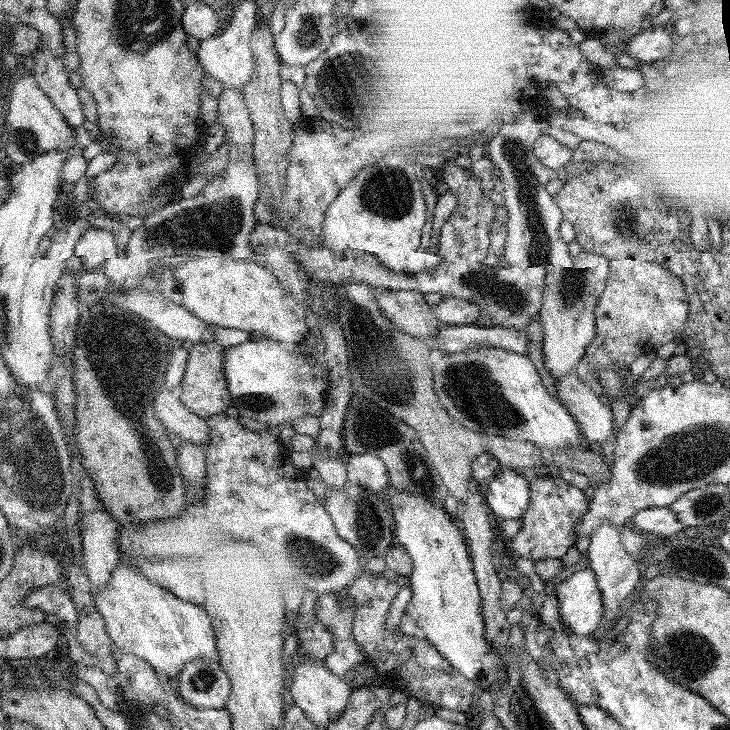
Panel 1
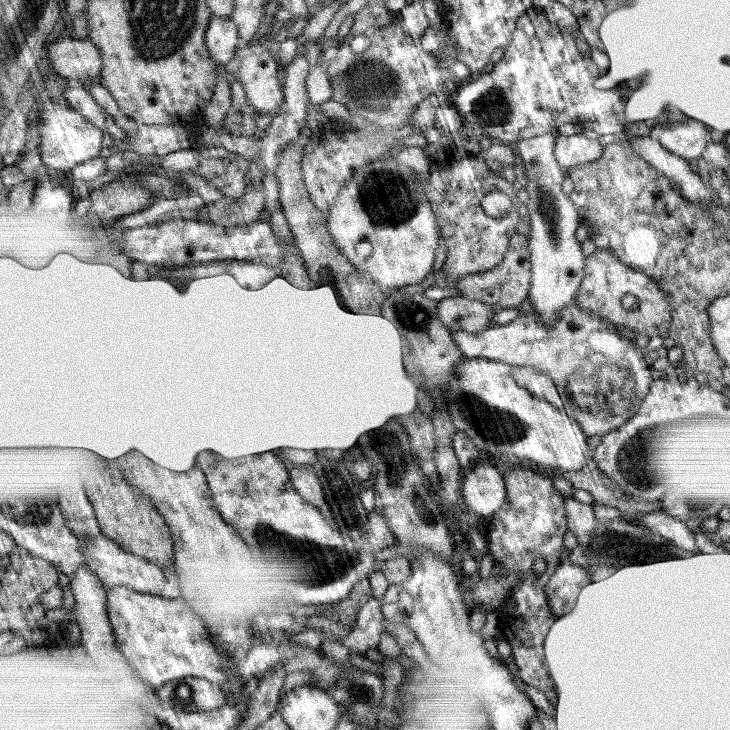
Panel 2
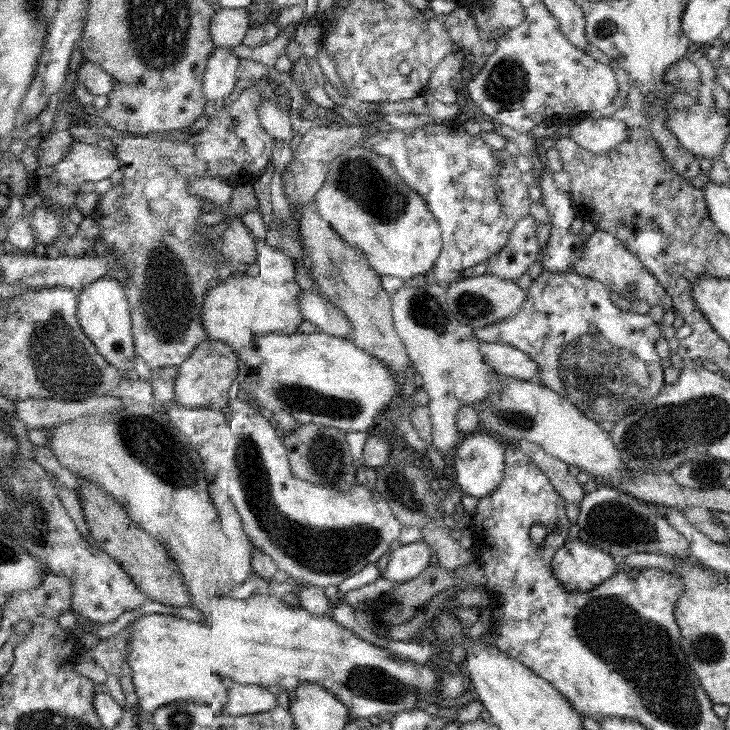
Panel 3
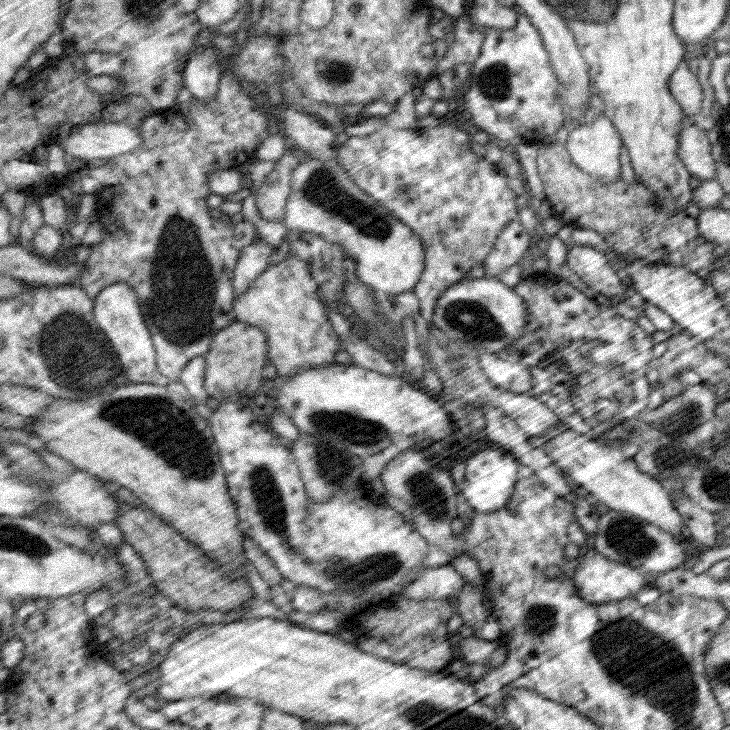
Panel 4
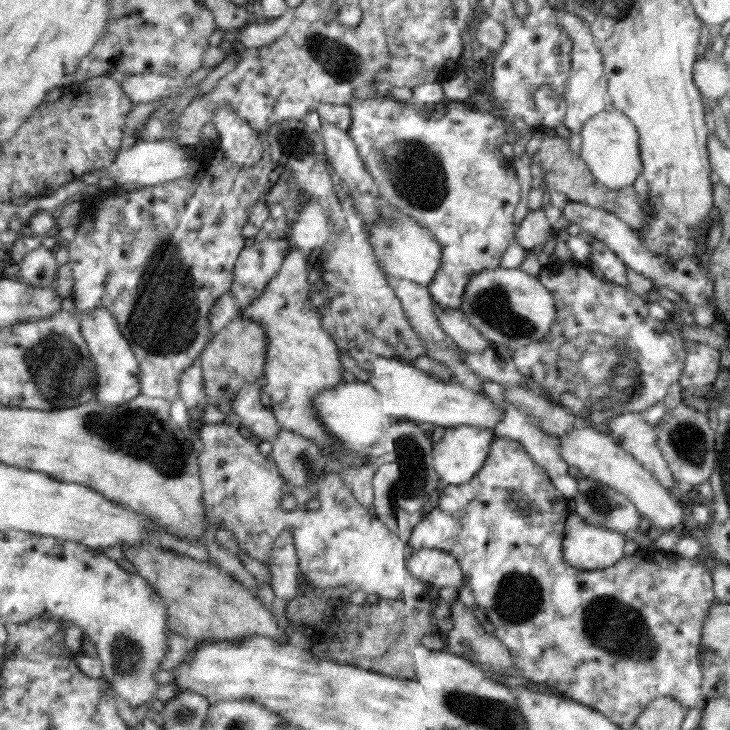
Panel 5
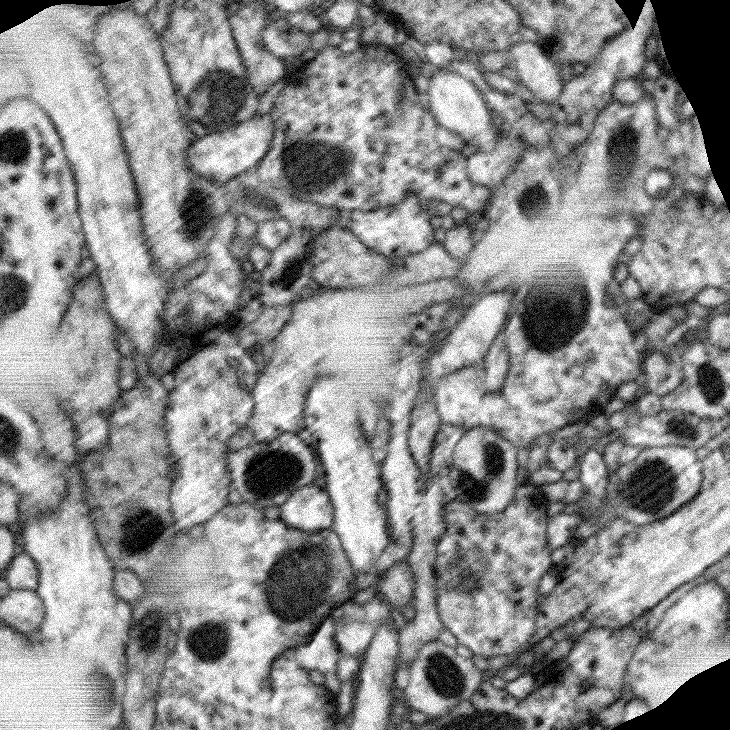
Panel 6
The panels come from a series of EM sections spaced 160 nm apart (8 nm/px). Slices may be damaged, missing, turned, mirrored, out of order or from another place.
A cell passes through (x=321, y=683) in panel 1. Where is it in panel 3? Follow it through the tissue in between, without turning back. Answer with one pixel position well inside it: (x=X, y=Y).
(x=317, y=712)

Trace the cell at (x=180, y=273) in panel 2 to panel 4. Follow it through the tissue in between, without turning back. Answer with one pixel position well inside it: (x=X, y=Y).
(x=284, y=301)

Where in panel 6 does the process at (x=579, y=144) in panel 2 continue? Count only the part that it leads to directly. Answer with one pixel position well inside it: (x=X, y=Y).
(x=659, y=481)

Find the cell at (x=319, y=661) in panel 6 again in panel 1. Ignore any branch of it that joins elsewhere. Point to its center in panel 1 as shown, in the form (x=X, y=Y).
(x=580, y=602)

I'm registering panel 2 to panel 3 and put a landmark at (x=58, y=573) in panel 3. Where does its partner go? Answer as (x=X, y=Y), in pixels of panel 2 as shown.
(x=60, y=557)

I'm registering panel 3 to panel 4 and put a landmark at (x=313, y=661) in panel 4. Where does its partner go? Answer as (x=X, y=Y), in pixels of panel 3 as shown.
(x=298, y=638)

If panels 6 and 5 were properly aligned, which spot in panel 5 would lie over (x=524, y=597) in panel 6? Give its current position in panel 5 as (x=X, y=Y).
(x=650, y=331)

